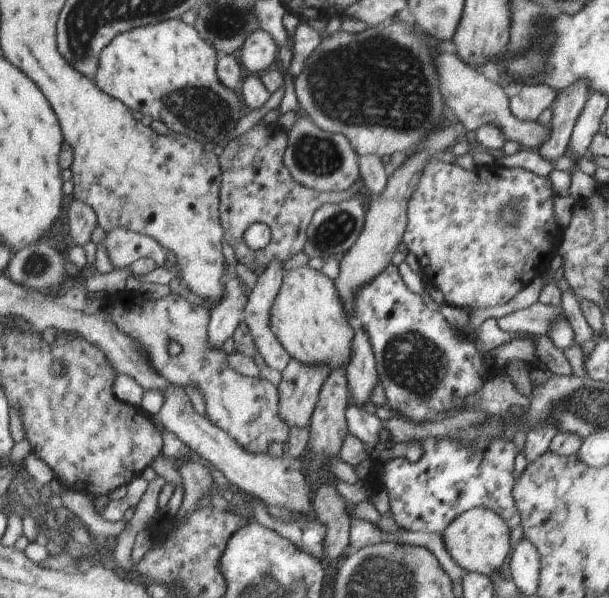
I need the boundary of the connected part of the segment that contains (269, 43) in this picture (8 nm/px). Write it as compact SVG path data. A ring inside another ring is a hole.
M263 29L253 32L238 52L239 60L252 74L262 74L277 62L277 44L274 37Z

